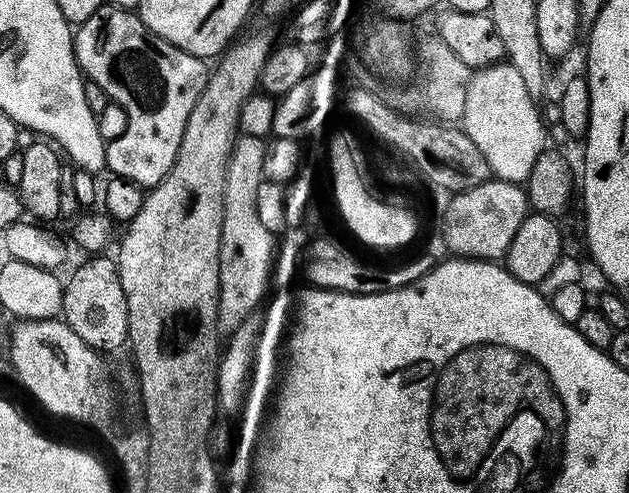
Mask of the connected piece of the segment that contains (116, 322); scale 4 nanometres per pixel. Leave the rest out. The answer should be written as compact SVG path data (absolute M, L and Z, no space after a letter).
M86 257L82 264L71 273L65 276L62 289L62 322L68 324L72 333L80 337L93 351L107 353L106 351L118 351L127 346L128 343L128 301L124 297L124 285L120 285L120 273L118 264L113 258Z

